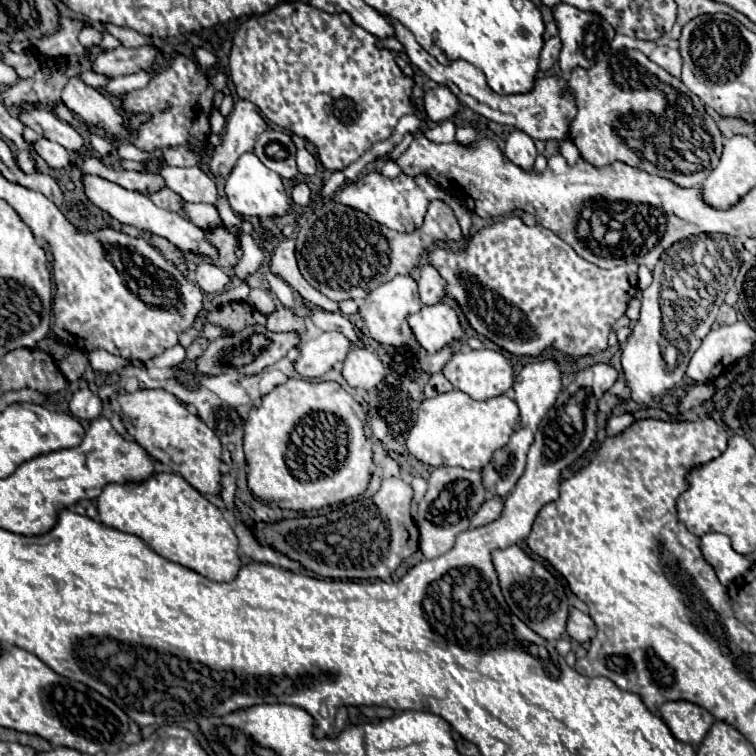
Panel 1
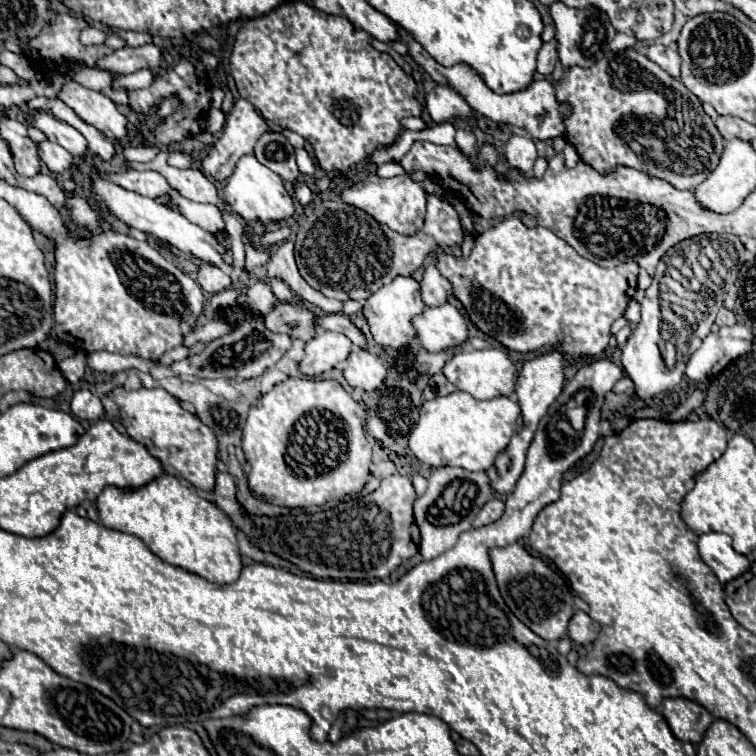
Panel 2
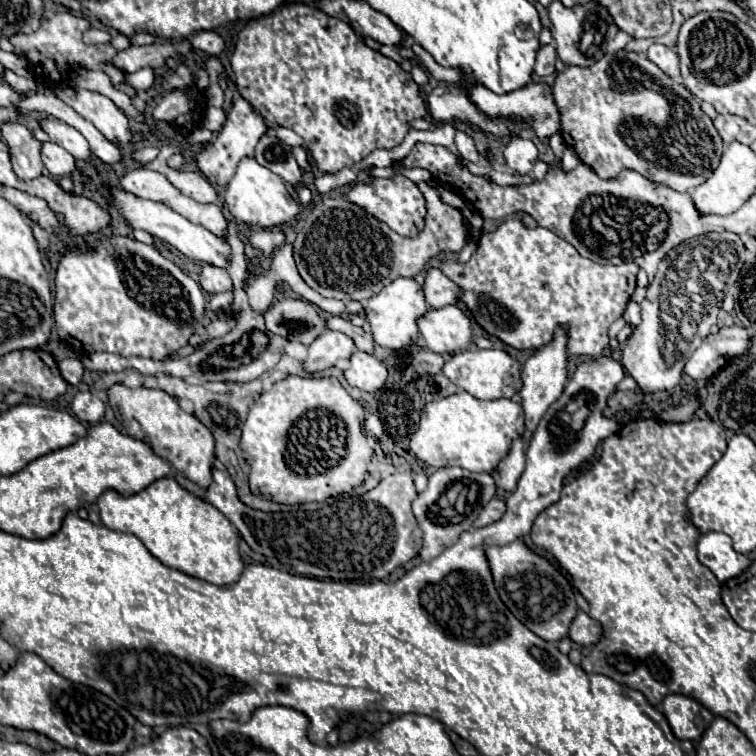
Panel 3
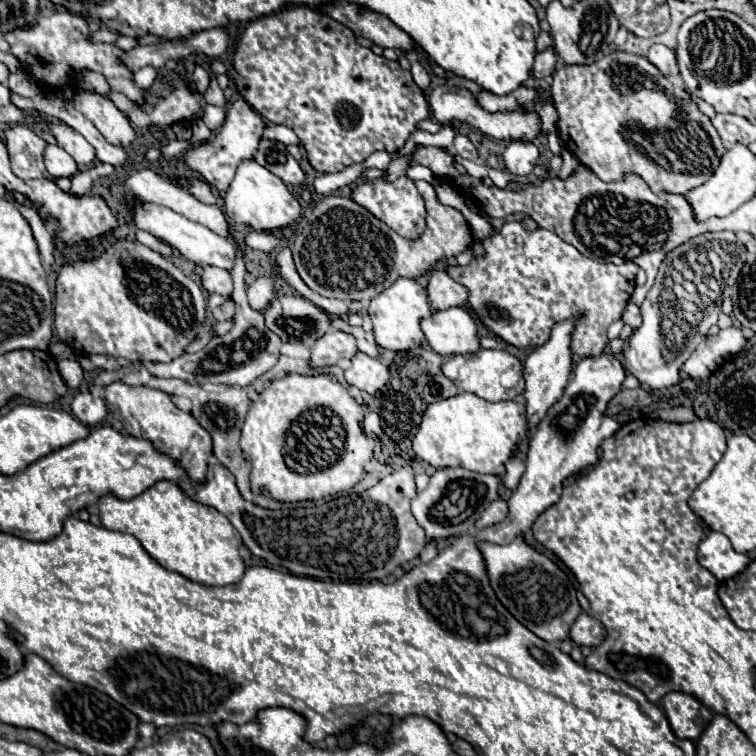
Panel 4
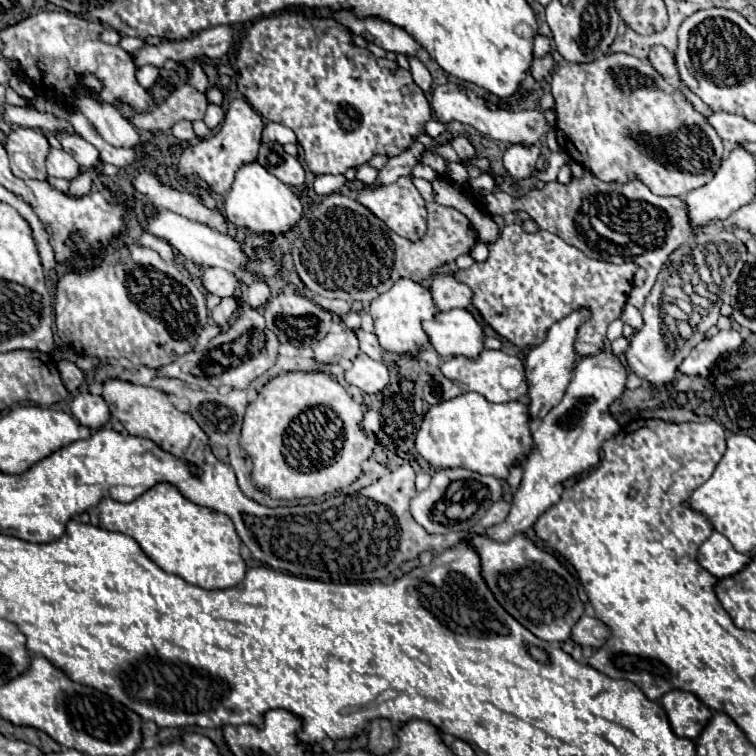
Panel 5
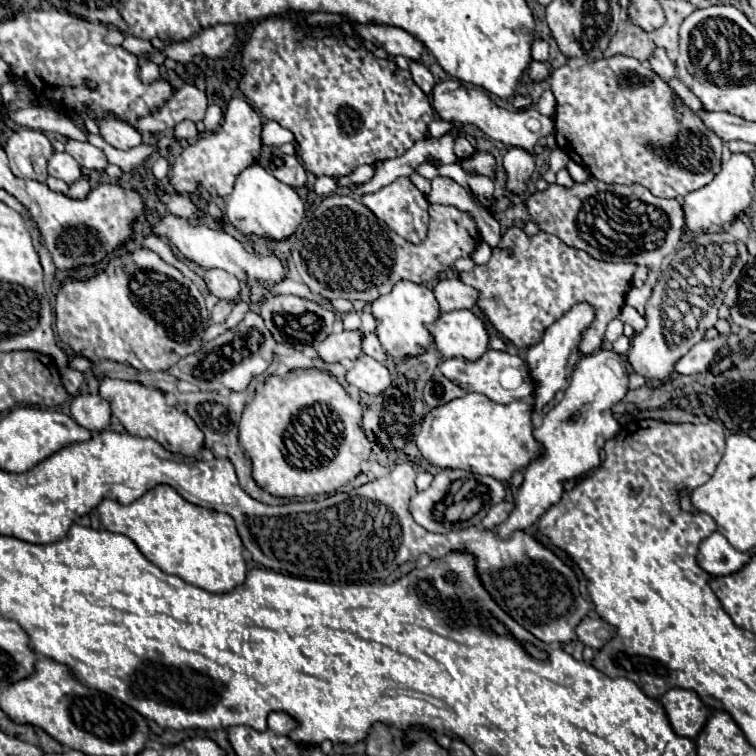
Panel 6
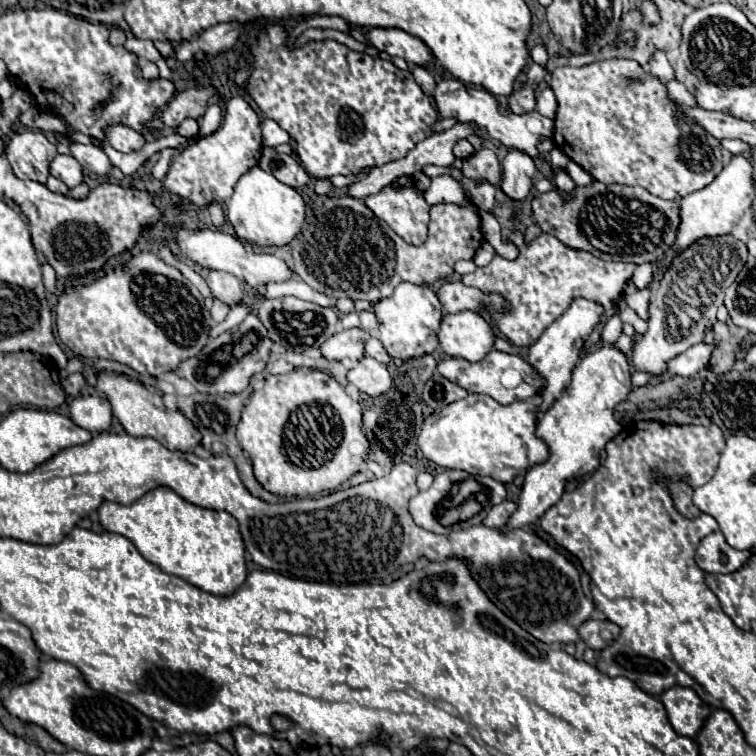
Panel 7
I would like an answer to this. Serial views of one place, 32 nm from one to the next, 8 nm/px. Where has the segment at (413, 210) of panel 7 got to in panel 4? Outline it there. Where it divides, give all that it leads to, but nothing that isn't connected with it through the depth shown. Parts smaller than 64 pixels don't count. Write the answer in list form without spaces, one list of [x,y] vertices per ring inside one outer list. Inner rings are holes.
[[[400,176],[394,182],[386,182],[384,178],[376,178],[374,182],[364,182],[358,184],[352,194],[352,200],[356,200],[356,204],[364,206],[370,214],[374,214],[378,220],[386,222],[394,232],[398,232],[404,238],[418,238],[422,234],[422,230],[426,228],[426,208],[424,208],[424,198],[420,196],[420,192],[416,190],[414,182],[408,176]]]

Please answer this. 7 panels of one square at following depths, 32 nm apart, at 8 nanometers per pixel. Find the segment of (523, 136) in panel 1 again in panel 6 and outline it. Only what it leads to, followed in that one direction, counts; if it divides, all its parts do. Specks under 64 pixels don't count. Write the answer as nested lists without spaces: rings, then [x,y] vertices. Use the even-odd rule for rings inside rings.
[[[518,146],[508,148],[508,152],[504,154],[504,170],[508,174],[510,192],[520,194],[526,190],[526,184],[534,174],[534,162],[536,162],[536,152],[528,152]]]

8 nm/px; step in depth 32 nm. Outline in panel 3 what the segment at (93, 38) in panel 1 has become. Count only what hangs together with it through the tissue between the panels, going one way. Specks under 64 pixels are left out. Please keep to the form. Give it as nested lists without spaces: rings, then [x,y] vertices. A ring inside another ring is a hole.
[[[91,28],[83,34],[83,41],[86,44],[99,44],[100,42],[108,42],[111,34],[107,30]]]

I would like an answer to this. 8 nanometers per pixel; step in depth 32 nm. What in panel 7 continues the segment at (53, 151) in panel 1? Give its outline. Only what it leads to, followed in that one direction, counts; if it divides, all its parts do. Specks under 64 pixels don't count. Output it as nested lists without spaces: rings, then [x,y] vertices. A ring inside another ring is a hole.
[[[56,154],[52,158],[50,174],[54,178],[60,178],[68,188],[74,188],[76,184],[80,184],[84,180],[80,164],[72,156],[68,156],[68,154]]]

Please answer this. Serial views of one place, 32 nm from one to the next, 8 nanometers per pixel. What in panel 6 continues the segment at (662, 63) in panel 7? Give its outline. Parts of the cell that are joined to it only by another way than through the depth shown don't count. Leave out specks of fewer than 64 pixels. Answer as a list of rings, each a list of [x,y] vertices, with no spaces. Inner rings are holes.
[[[656,48],[656,50],[650,54],[648,62],[650,62],[652,70],[654,70],[662,80],[666,80],[666,82],[668,82],[676,77],[674,64],[672,64],[672,60],[668,58],[668,54],[666,54],[666,50],[664,50],[664,48]]]

